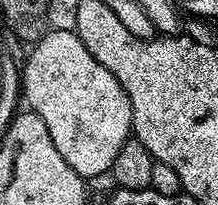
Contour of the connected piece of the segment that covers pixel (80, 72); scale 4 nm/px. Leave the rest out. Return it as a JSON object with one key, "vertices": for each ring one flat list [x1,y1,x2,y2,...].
{"vertices":[[47,31,33,45,30,57,20,74,21,95,28,103,29,111,35,112,48,126,48,134,52,134,52,142,56,142,56,150,60,150,60,158,76,170,83,178,102,176,111,171,116,156,120,154,120,146,131,139,134,123,132,122,132,106,128,102,128,94,116,82,116,78,92,54,88,54,88,46,80,42,78,33]]}

